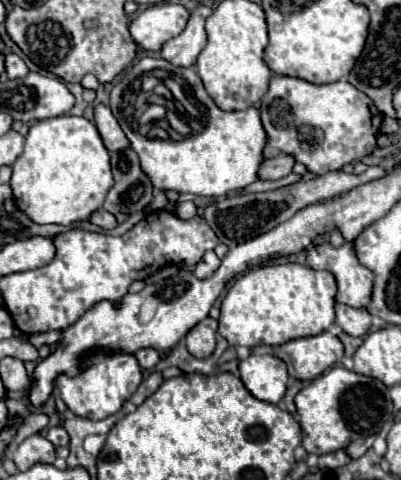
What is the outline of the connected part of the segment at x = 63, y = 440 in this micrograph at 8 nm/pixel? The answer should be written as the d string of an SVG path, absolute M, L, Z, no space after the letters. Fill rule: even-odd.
M62 426L50 428L46 438L48 438L54 446L68 446L68 444L70 444L70 436L68 436L68 432L66 432Z

